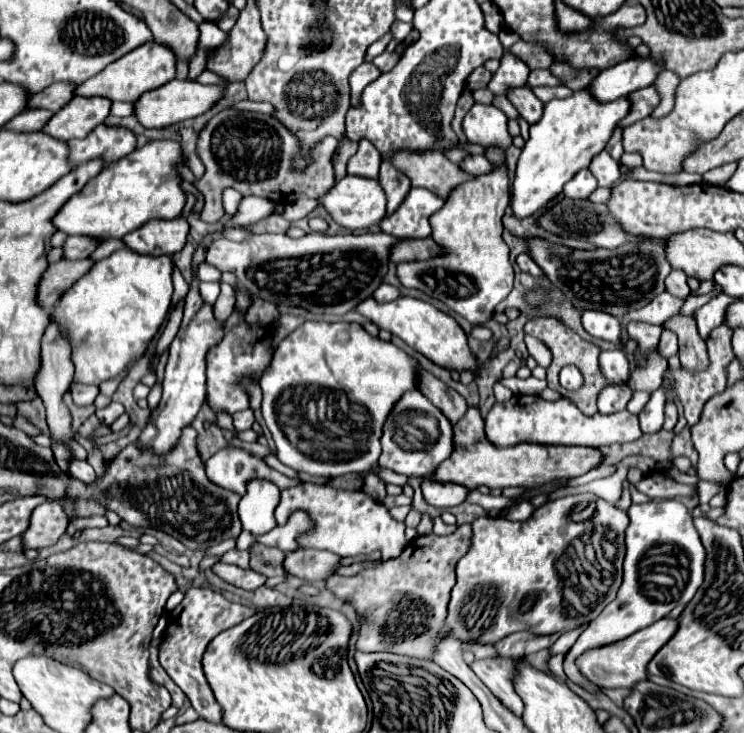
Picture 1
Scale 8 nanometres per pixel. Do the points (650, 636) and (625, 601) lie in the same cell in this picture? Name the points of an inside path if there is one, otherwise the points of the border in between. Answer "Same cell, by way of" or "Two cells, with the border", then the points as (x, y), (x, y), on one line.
Two cells, with the border (592, 649), (623, 640), (625, 637), (630, 637), (633, 633), (656, 623), (659, 619), (668, 617)

